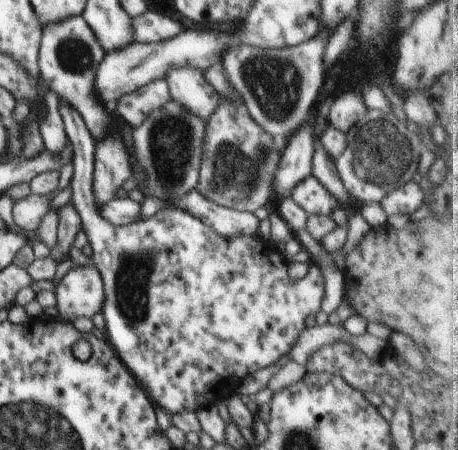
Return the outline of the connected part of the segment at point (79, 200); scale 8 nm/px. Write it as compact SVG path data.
M61 100L59 106L65 134L73 151L71 163L74 167L74 175L70 182L73 191L71 204L80 216L81 229L86 234L90 248L92 248L93 256L89 260L92 261L92 264L101 275L104 286L105 300L101 313L104 315L104 322L106 323L104 329L106 342L114 348L119 360L124 363L132 377L136 378L149 399L172 416L184 412L196 413L202 408L217 405L222 400L227 400L233 394L237 394L237 389L242 385L243 379L247 375L271 366L288 351L290 355L290 350L296 344L299 334L306 328L306 316L316 315L321 310L324 280L316 263L309 262L309 270L304 278L292 283L288 279L288 265L284 262L286 255L284 251L278 250L278 246L275 246L271 241L266 241L257 236L222 237L220 234L213 232L207 225L204 225L198 218L181 209L168 207L156 212L154 216L150 216L147 220L136 221L130 225L120 225L118 227L103 220L98 212L93 192L95 139L80 114L68 102Z

